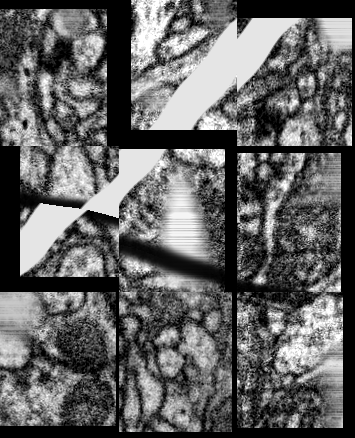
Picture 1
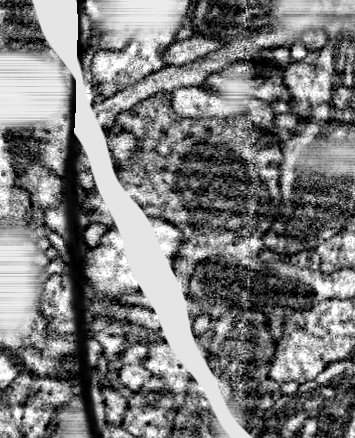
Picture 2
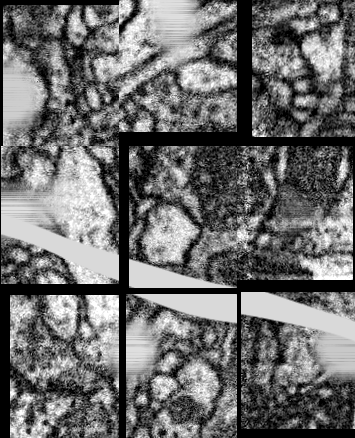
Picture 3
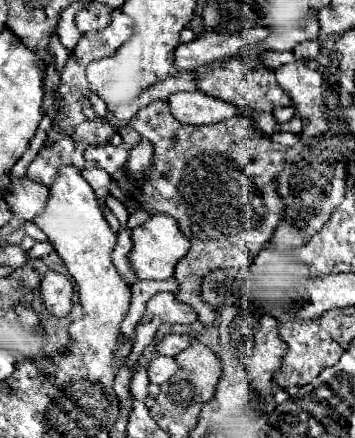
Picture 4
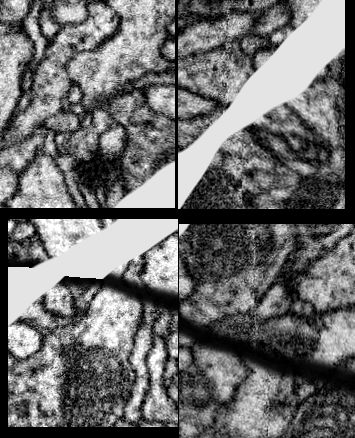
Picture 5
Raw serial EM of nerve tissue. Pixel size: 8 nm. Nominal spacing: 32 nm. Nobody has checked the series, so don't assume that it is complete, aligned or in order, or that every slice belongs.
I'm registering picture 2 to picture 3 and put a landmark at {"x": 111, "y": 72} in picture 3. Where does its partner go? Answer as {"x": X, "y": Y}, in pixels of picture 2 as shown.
{"x": 110, "y": 69}

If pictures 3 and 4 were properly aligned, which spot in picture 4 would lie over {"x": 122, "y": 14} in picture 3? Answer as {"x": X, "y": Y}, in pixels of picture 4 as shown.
{"x": 119, "y": 37}

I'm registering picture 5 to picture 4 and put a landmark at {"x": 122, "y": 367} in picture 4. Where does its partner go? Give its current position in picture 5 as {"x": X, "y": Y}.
{"x": 138, "y": 338}

